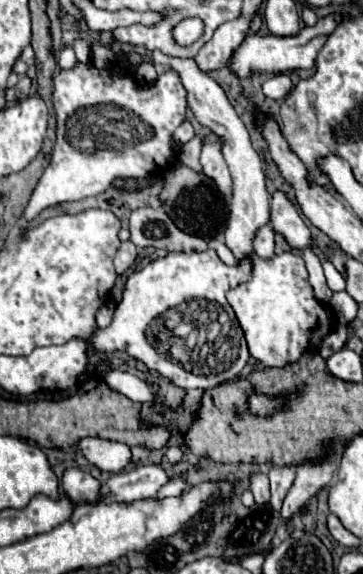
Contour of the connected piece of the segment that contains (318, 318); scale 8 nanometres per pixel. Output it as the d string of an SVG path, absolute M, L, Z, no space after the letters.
M290 251L274 255L270 259L262 259L258 255L252 255L250 279L246 283L240 283L238 287L230 289L226 293L226 299L232 305L236 319L238 319L238 323L246 335L250 355L256 361L264 363L266 367L282 367L282 365L298 361L306 349L318 349L324 335L328 335L334 327L334 315L326 309L326 305L322 305L320 301L314 299L312 287L308 283L306 263L304 263L302 255L294 255Z

